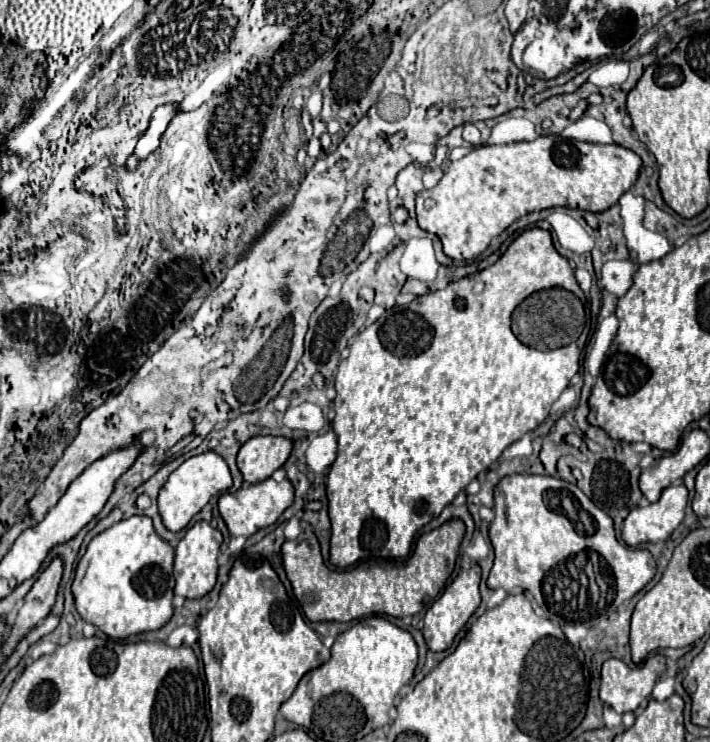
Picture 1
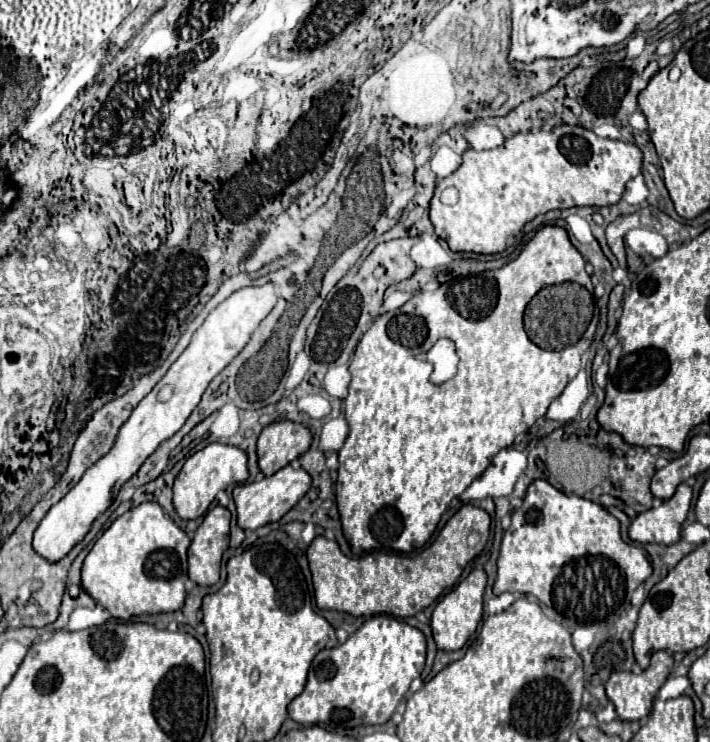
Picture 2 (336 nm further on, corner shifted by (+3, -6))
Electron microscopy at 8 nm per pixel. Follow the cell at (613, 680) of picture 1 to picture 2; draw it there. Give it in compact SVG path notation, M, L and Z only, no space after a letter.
M660 650L660 652L654 652L652 654L652 662L650 666L642 672L642 674L632 674L632 672L614 672L608 682L606 682L606 696L608 700L616 706L616 714L620 720L642 720L650 714L652 710L652 702L656 698L656 692L658 688L666 682L666 678L670 676L674 668L674 660L672 660L672 654Z

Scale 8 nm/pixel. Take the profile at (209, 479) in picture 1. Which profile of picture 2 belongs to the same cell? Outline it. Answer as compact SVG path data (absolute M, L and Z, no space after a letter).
M208 444L206 448L190 456L174 480L174 500L172 502L174 502L178 516L182 520L196 520L210 508L210 504L214 502L220 490L226 490L232 484L246 482L248 478L246 462L248 458L244 450L236 446L226 446L226 444Z

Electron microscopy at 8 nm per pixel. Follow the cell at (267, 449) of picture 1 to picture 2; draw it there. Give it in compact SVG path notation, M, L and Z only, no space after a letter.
M274 422L258 436L258 466L264 476L276 474L280 468L296 460L308 450L312 434L296 422Z

